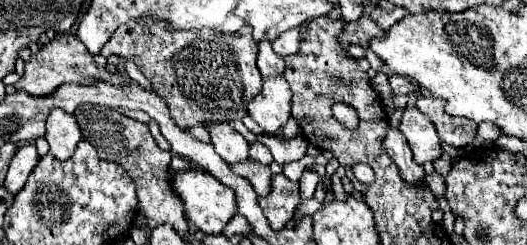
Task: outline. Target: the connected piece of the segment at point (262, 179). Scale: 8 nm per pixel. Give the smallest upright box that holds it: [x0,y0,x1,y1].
[229,159,271,197]

